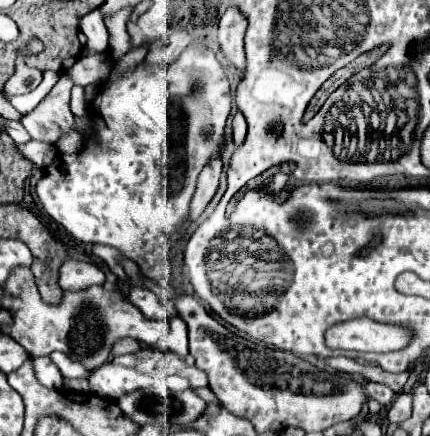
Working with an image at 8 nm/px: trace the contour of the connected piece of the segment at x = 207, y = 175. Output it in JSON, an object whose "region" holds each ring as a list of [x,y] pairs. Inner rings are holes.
{"region":[[[214,156],[208,162],[208,168],[202,170],[200,178],[198,178],[198,188],[194,192],[192,204],[190,204],[190,222],[196,222],[198,216],[206,210],[206,206],[210,204],[210,200],[214,198],[220,177],[222,174],[222,161],[219,156]]]}

